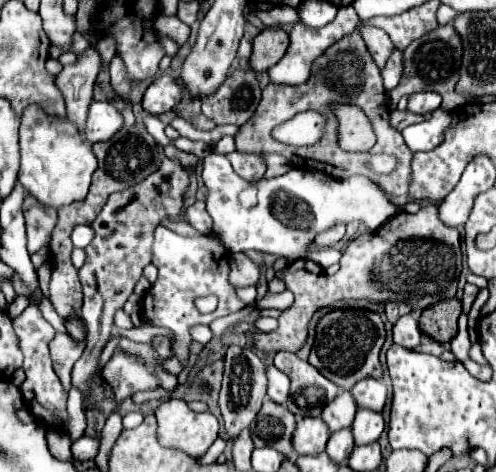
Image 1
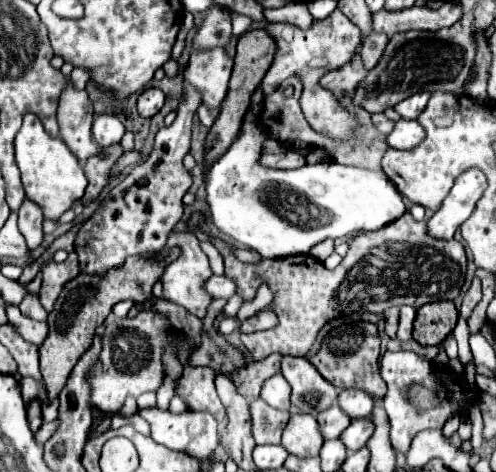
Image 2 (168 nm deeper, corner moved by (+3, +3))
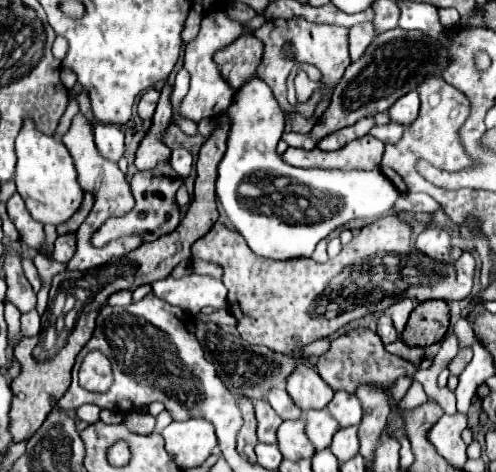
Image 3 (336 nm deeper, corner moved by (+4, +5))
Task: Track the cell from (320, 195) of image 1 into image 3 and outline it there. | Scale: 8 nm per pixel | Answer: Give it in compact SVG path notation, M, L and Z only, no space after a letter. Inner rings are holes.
M253 76L253 80L235 92L227 116L231 130L227 152L219 164L217 198L233 228L263 258L309 258L317 242L327 238L335 228L353 218L375 220L385 216L399 198L399 190L381 170L305 170L283 162L275 146L285 130L285 112L259 76Z

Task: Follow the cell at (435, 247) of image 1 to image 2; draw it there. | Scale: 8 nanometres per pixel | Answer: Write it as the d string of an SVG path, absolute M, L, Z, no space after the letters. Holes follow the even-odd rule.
M410 212L402 214L398 220L386 224L386 228L374 230L374 232L360 232L350 240L350 250L344 256L344 260L334 268L324 268L322 262L318 262L312 256L288 256L282 260L262 260L260 264L244 264L234 258L232 246L222 242L220 238L212 238L212 244L220 250L226 264L226 276L234 278L238 284L238 294L244 296L244 300L252 300L258 286L266 282L270 290L274 292L274 312L278 316L278 326L266 332L252 332L242 334L242 344L246 346L248 354L254 360L262 360L274 352L288 354L288 356L306 356L310 346L316 340L318 330L332 318L342 316L346 312L384 312L392 306L412 306L420 308L428 302L438 300L454 300L460 294L460 288L464 284L466 276L466 254L458 240L438 240L428 234L426 222L416 222Z

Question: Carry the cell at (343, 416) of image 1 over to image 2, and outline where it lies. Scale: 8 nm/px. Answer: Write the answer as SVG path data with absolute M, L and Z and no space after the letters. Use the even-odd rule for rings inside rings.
M334 404L328 410L318 414L318 424L324 440L332 440L346 430L346 426L350 424L350 418L346 416L346 412L342 412L342 408L338 408L338 404Z

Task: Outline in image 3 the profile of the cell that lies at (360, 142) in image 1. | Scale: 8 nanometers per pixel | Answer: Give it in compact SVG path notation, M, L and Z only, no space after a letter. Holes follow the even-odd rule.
M291 18L291 20L267 20L257 32L255 36L263 42L263 60L261 66L257 68L257 74L269 84L269 88L273 90L279 106L283 108L285 114L297 113L304 118L309 118L321 100L322 91L316 89L309 100L305 103L298 103L291 106L287 98L285 98L285 86L287 86L287 76L291 74L291 70L305 62L305 64L313 64L315 68L321 70L323 78L321 83L323 86L335 87L335 84L341 80L345 68L351 64L349 60L349 48L347 48L347 28L343 26L329 26L329 24L313 24L307 22L303 18Z

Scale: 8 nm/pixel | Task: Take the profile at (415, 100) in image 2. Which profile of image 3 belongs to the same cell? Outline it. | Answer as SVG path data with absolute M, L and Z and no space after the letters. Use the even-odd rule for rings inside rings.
M413 90L389 108L389 118L399 124L411 124L419 114L419 94Z

